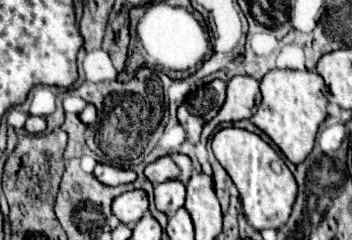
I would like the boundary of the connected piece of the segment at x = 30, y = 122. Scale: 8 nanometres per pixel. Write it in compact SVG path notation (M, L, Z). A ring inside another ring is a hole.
M30 116L24 126L26 132L30 134L42 133L46 129L46 121L40 116Z

